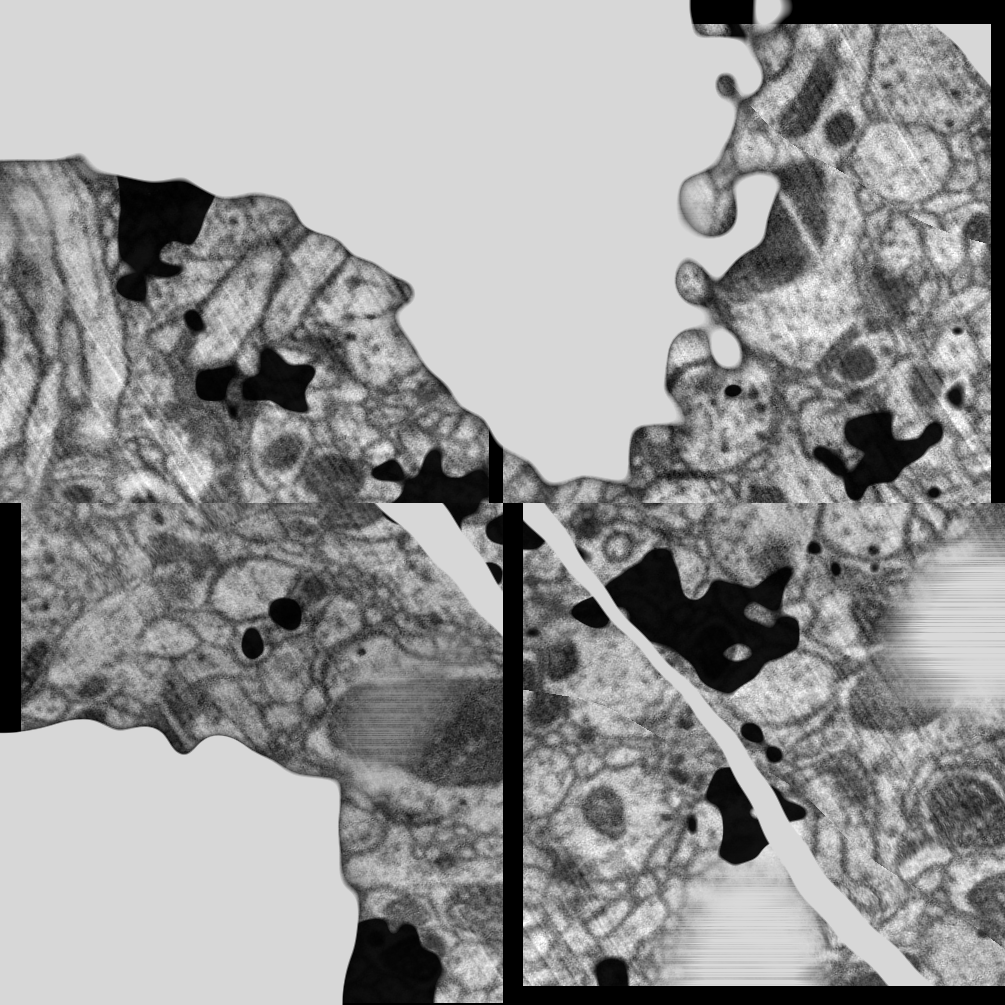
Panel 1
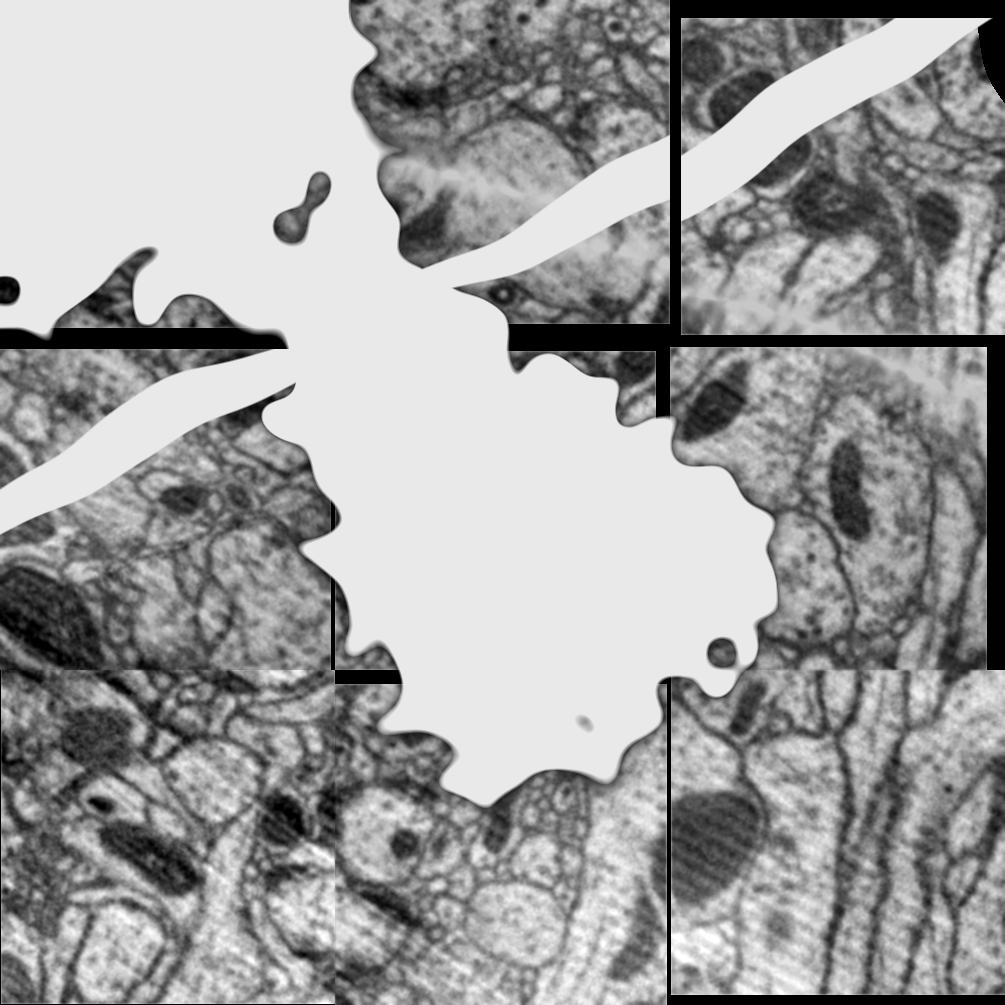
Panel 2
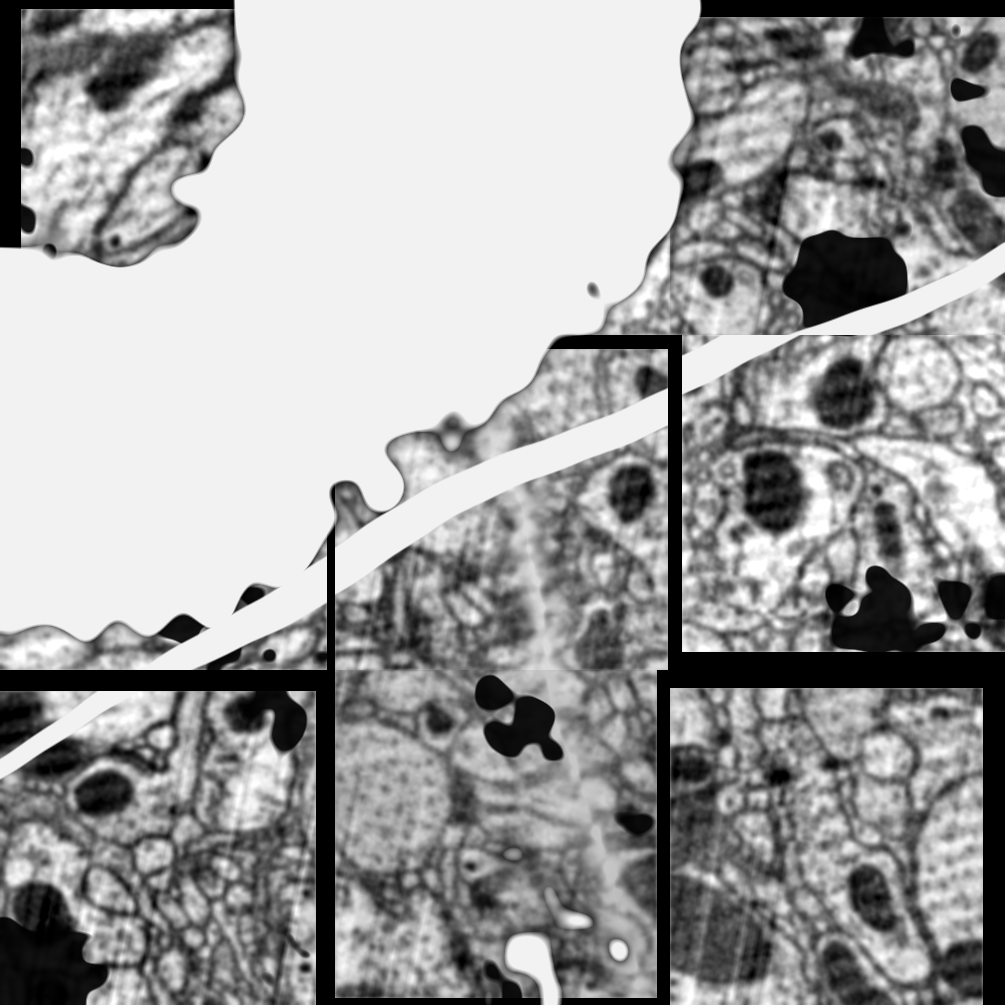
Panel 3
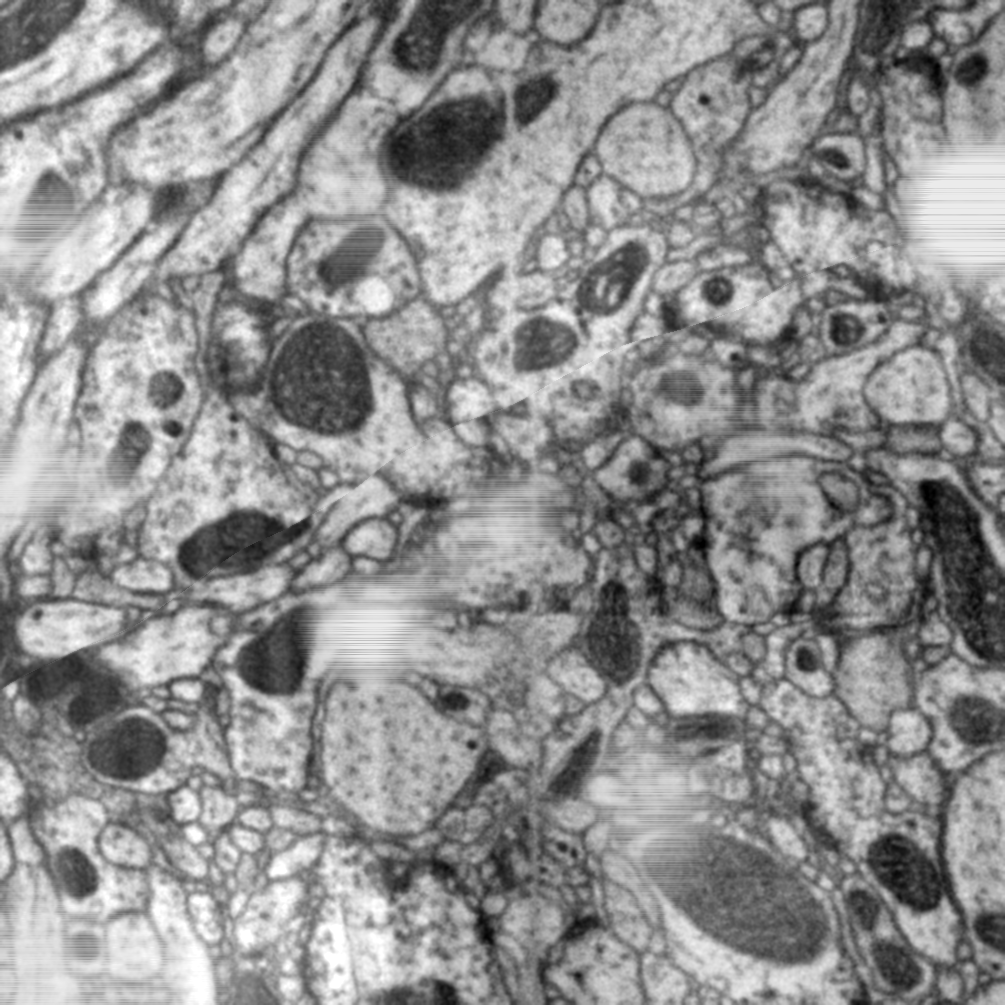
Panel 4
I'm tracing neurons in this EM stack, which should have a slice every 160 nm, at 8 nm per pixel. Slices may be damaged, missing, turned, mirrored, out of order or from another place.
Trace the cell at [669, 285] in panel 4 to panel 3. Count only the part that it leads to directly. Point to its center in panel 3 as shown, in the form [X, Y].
[699, 250]

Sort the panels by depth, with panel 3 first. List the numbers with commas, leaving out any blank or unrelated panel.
3, 4, 2, 1

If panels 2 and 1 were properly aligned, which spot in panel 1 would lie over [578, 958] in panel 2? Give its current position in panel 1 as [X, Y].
[832, 129]

